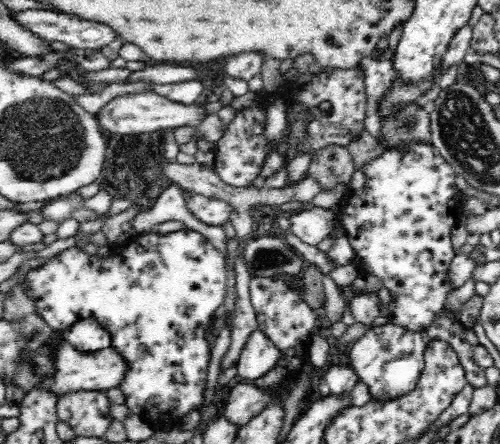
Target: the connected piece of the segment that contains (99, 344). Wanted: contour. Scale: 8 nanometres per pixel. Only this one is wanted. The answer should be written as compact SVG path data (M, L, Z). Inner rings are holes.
M81 319L70 329L65 330L64 337L76 348L76 351L94 353L111 348L109 333L93 319Z

